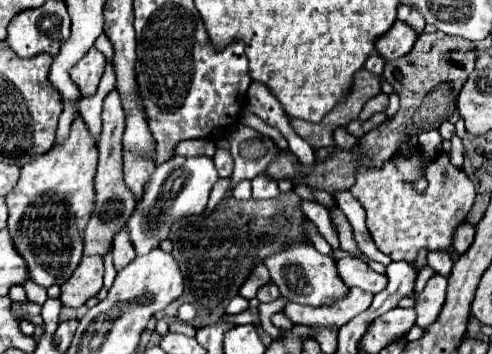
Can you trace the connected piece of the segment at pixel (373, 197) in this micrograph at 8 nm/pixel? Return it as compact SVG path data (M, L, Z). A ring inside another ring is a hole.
M405 141L399 149L399 157L387 161L383 169L359 169L351 193L367 211L367 227L377 249L393 261L409 261L415 265L421 247L429 251L449 249L455 229L465 221L475 201L475 187L461 169L451 165L449 155L439 155L423 169L419 151L413 151L413 157L405 157L407 149ZM421 175L429 181L425 193L417 193L411 187L411 181Z

